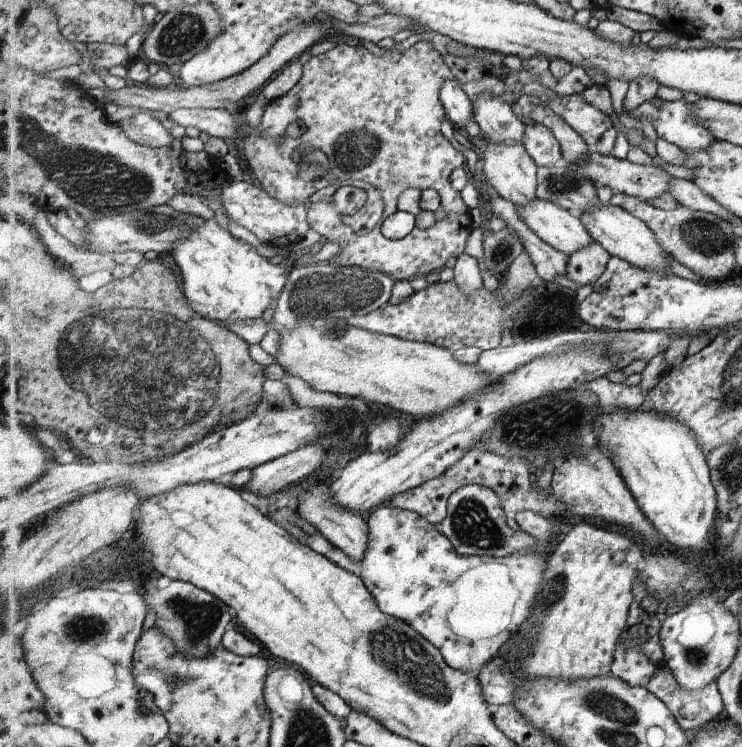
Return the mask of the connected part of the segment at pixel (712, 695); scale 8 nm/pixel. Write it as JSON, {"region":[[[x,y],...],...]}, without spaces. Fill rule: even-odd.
{"region":[[[663,668],[655,673],[647,687],[655,693],[655,696],[667,703],[683,730],[699,730],[699,728],[705,728],[705,726],[726,717],[724,700],[717,680],[701,690],[685,690],[685,688],[681,688],[681,684],[677,682],[674,674],[669,669]]]}

